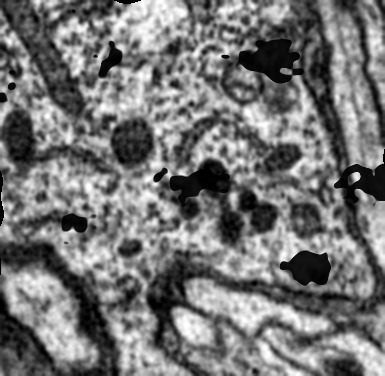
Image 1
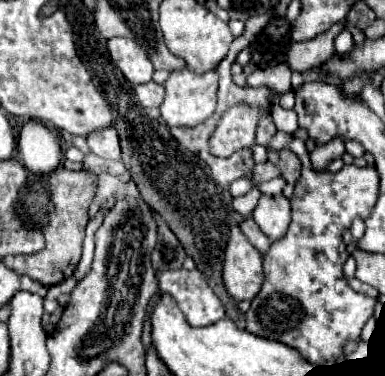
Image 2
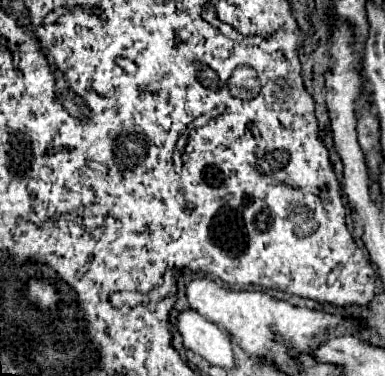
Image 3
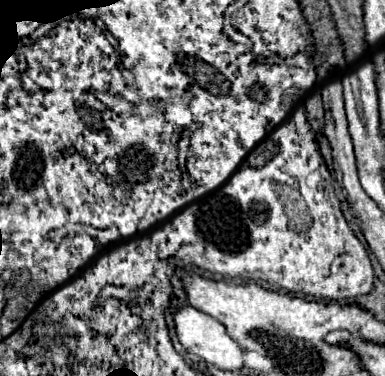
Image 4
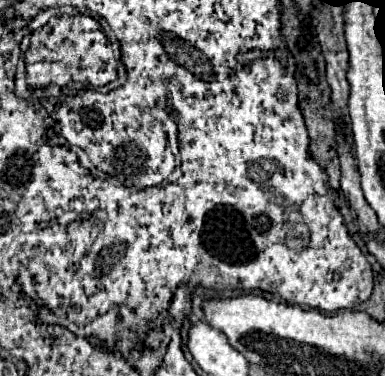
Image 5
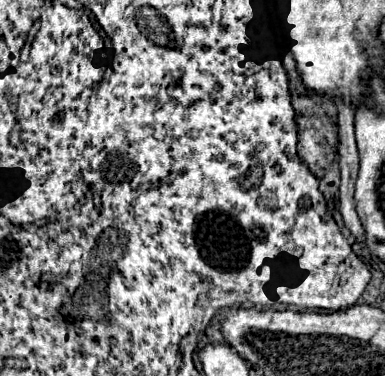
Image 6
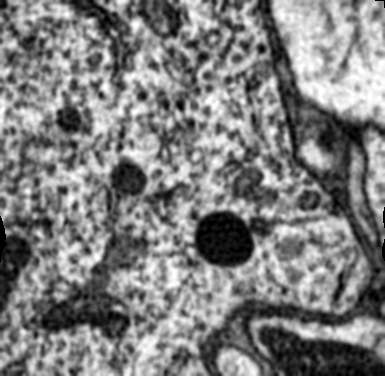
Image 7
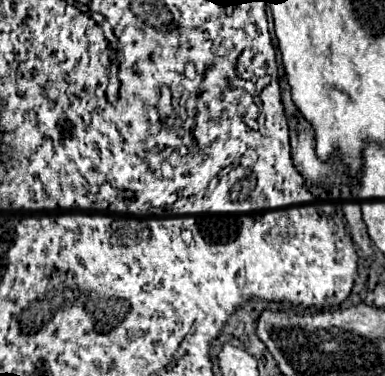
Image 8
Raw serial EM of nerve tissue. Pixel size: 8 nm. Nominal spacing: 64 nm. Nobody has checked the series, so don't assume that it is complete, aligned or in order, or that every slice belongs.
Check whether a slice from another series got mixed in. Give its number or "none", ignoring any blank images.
2

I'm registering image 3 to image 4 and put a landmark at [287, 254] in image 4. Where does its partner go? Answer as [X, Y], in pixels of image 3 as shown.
[288, 262]

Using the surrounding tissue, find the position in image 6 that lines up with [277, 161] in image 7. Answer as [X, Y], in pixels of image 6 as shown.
[277, 158]

